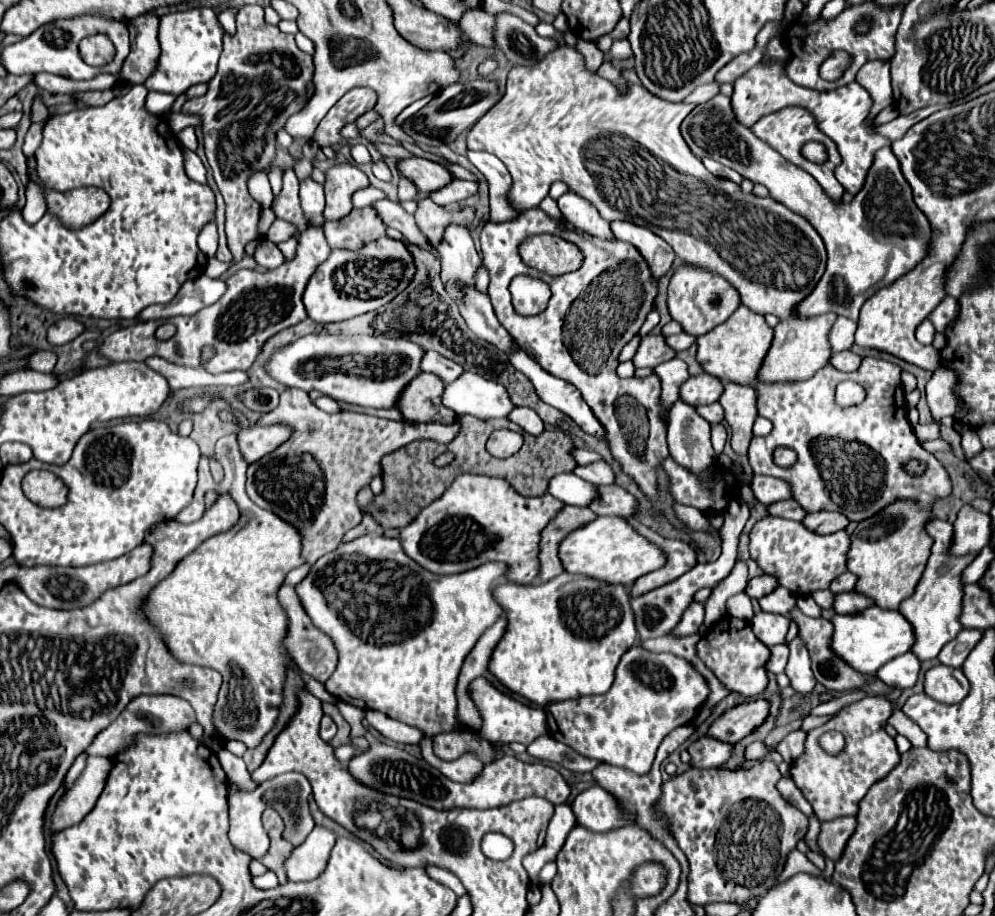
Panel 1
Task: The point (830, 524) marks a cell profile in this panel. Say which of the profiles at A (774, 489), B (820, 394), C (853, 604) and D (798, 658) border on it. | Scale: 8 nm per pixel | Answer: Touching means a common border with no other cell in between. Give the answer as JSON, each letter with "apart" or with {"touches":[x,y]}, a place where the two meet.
{"A":"apart","B":{"touches":[831,511]},"C":"apart","D":"apart"}

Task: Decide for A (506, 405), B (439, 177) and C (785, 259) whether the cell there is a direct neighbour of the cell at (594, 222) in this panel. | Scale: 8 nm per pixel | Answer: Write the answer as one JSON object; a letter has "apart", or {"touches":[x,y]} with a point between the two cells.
{"A":"apart","B":"apart","C":{"touches":[591,203]}}

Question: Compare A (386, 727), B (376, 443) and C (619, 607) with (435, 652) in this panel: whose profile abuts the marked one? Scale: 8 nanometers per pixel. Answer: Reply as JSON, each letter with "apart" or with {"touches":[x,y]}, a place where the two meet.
{"A":{"touches":[398,721]},"B":{"touches":[327,553]},"C":{"touches":[496,599]}}

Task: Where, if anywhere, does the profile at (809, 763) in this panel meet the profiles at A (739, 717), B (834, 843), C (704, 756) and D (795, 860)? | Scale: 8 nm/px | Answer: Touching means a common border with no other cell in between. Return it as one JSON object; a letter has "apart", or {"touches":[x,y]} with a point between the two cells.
{"A":"apart","B":{"touches":[839,817]},"C":"apart","D":"apart"}

